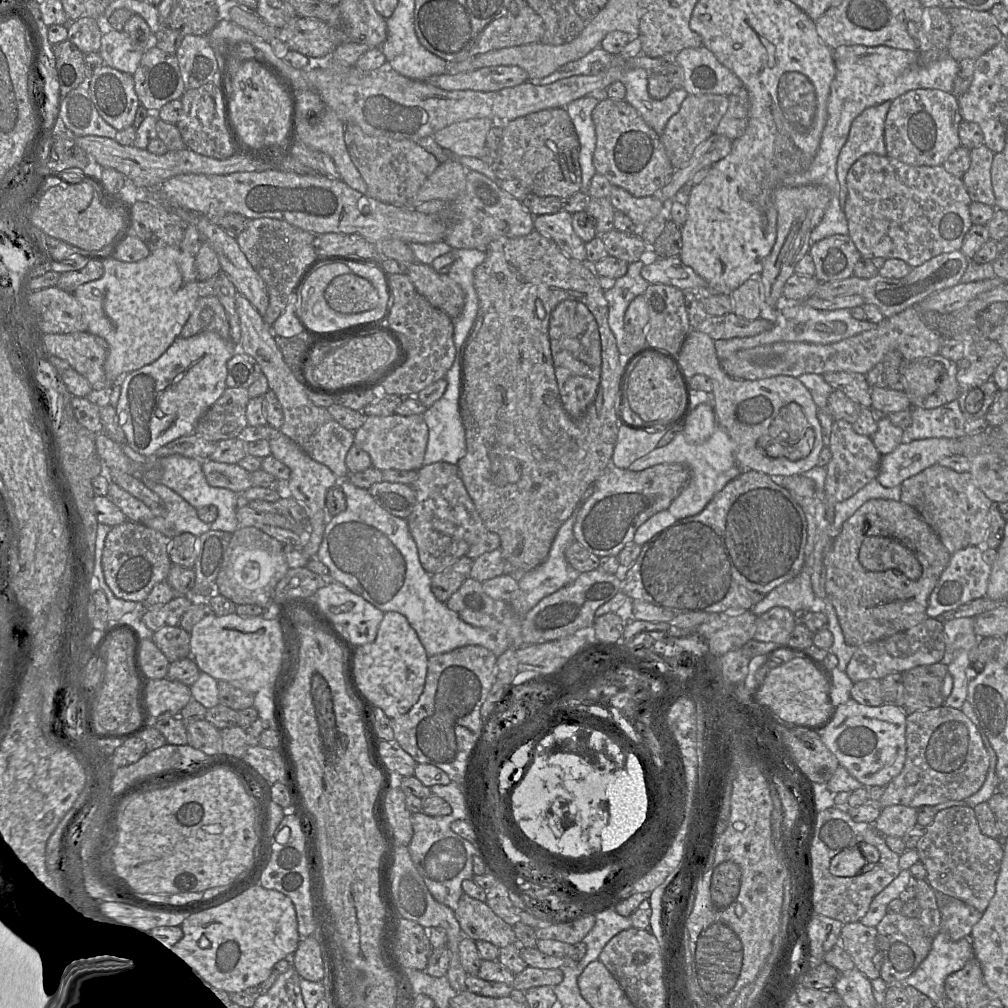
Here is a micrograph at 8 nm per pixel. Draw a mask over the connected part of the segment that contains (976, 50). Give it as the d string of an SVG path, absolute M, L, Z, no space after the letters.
M959 7L946 10L952 25L952 34L946 54L957 62L964 58L976 60L1004 41L1005 37L989 11Z

